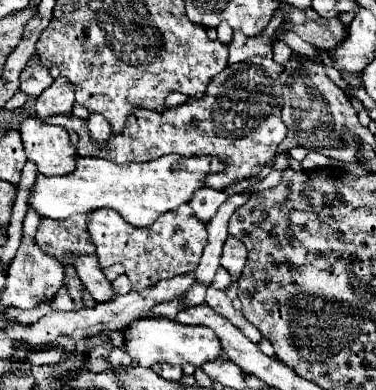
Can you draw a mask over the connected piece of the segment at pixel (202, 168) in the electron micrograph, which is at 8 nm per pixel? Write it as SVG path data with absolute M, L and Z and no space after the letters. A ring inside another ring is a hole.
M165 155L145 163L117 165L99 157L75 157L75 169L69 175L47 177L37 175L29 191L29 207L39 217L67 219L71 215L85 215L89 211L111 207L133 227L147 227L165 211L177 209L193 197L193 191L203 187L207 173L223 171L223 163L215 157L179 157Z

